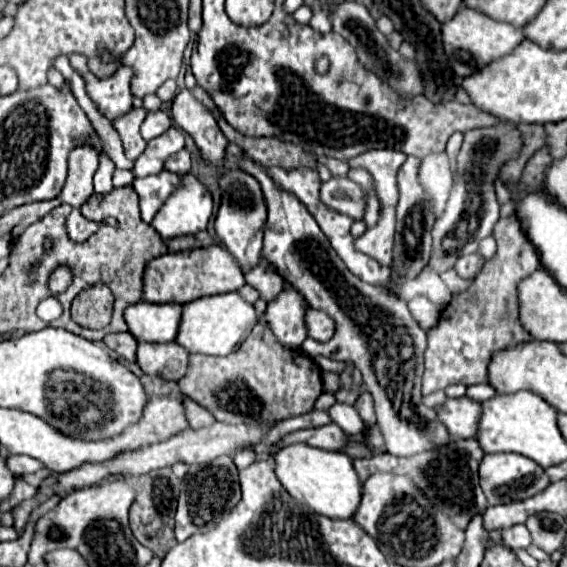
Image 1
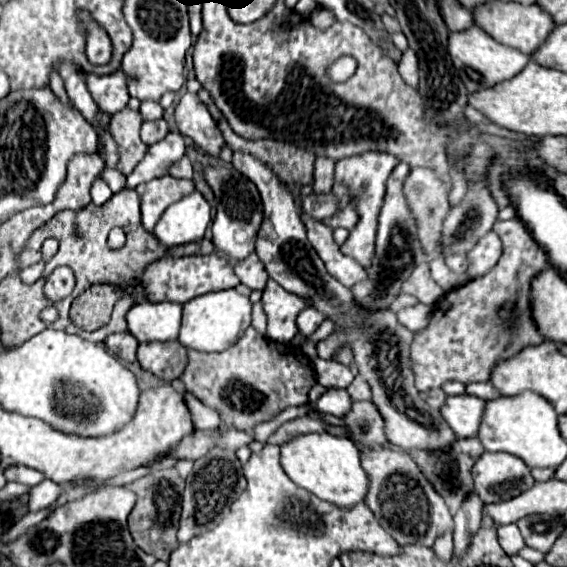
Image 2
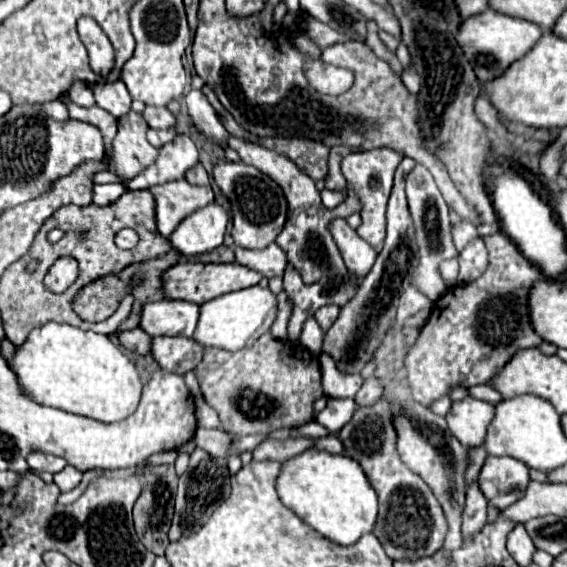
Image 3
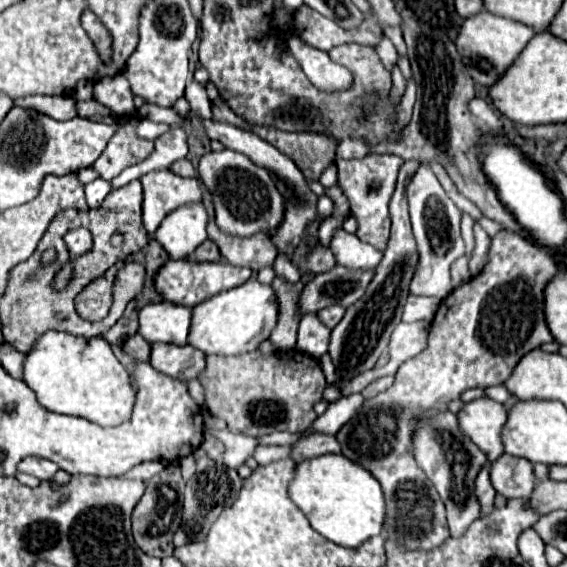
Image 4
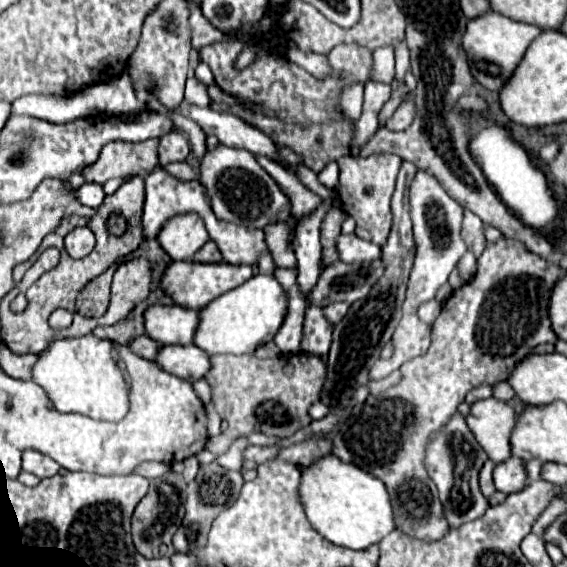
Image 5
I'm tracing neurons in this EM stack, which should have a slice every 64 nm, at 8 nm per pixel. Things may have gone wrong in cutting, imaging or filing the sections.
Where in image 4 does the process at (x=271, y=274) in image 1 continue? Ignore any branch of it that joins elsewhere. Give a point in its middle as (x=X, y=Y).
(x=257, y=253)

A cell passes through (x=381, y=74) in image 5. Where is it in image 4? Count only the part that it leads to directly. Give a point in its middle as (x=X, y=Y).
(x=386, y=50)

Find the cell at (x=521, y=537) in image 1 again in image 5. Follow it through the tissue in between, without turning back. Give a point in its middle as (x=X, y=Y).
(x=533, y=547)

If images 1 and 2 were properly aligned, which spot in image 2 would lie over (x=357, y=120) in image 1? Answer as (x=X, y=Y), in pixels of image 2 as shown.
(x=356, y=114)

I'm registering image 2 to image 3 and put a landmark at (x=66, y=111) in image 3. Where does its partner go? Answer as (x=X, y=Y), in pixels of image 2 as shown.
(x=62, y=104)

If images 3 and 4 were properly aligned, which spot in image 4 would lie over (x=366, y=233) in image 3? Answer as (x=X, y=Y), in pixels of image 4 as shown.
(x=368, y=238)

